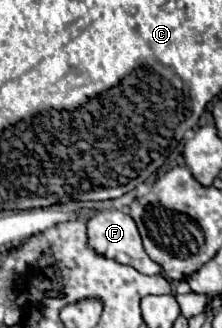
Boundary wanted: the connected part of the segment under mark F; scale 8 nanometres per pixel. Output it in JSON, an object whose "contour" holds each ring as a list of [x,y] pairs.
{"contour":[[[96,211],[88,223],[86,223],[86,229],[88,229],[88,245],[98,253],[98,255],[104,255],[116,263],[122,263],[122,265],[130,265],[134,267],[136,271],[144,273],[144,275],[158,275],[162,273],[162,267],[158,263],[154,263],[148,253],[144,251],[142,247],[142,239],[140,239],[140,233],[136,229],[136,223],[130,215],[122,213],[122,211]]]}

